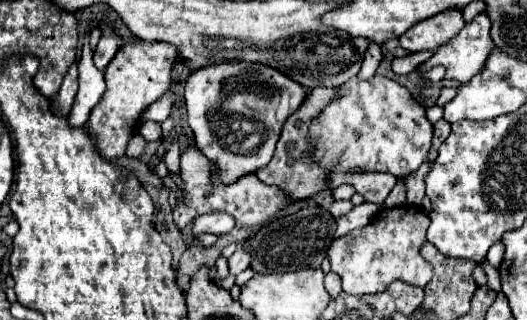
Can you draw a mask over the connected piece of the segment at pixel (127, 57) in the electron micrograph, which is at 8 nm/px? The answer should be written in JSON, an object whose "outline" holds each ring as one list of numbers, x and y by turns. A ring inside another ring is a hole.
{"outline":[[137,38,127,40,115,58,109,62,105,70,107,90,101,96,99,104,91,110,87,120,89,134,95,140,97,150,107,158,115,160,121,158,127,150,129,140,137,132,137,122,141,114,169,90,169,70,177,62,177,48,167,42,143,42]]}

